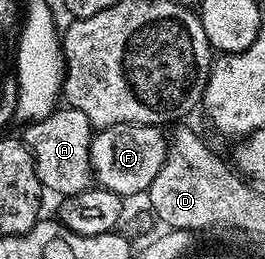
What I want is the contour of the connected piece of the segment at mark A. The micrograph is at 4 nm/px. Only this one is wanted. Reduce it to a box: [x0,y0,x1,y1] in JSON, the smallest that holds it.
[23,107,94,197]

